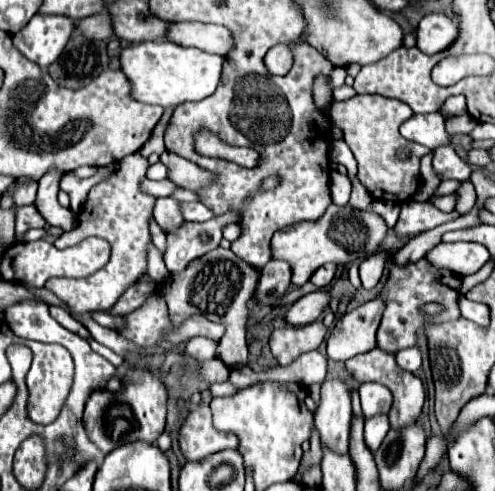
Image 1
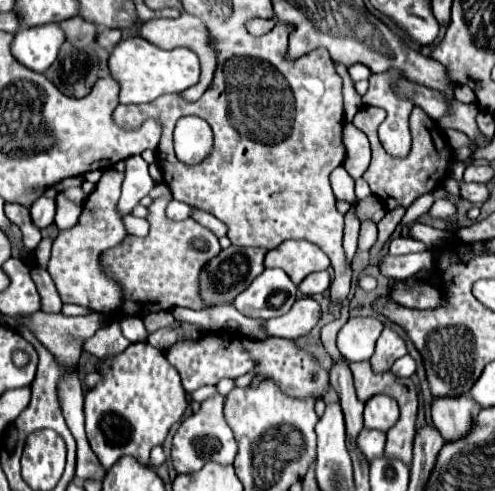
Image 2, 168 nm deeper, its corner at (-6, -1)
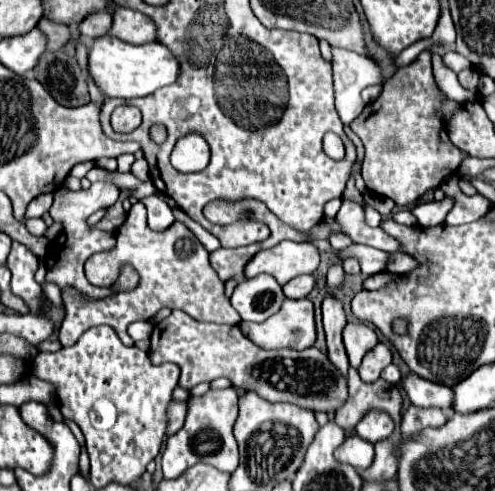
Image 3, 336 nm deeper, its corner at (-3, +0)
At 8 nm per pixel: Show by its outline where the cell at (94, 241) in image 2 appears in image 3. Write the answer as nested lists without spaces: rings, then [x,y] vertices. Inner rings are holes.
[[[94,182],[88,190],[80,190],[80,192],[72,192],[72,190],[56,190],[54,192],[54,204],[50,208],[50,216],[54,218],[54,222],[62,224],[62,232],[48,246],[48,254],[44,256],[44,262],[46,262],[46,280],[44,282],[46,284],[52,282],[60,290],[74,288],[78,294],[82,294],[88,300],[102,300],[108,294],[113,294],[118,290],[131,290],[137,286],[139,276],[129,264],[124,265],[120,278],[112,288],[92,286],[84,276],[84,262],[92,254],[102,252],[102,250],[110,250],[116,244],[116,236],[112,232],[104,232],[104,230],[100,230],[96,226],[90,226],[86,220],[96,210],[112,206],[118,200],[118,196],[120,196],[120,190],[112,182]]]

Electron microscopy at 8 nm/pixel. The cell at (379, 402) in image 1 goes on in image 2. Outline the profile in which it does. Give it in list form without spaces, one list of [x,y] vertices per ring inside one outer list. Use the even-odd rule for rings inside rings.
[[[375,395],[365,403],[365,429],[389,431],[399,419],[399,407],[395,399],[387,395]]]

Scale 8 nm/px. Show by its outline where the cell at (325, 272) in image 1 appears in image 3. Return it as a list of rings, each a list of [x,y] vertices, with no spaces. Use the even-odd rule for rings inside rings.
[[[312,274],[296,276],[288,284],[284,284],[284,294],[286,294],[286,298],[306,298],[314,286],[316,286],[316,278]]]

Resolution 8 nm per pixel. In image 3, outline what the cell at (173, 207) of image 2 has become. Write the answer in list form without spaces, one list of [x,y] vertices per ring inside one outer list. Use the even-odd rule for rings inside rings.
[[[154,194],[154,196],[148,196],[148,198],[142,198],[142,202],[146,204],[146,210],[148,210],[148,226],[152,230],[160,230],[162,232],[168,226],[172,226],[172,222],[176,220],[172,208],[162,200],[162,196]]]

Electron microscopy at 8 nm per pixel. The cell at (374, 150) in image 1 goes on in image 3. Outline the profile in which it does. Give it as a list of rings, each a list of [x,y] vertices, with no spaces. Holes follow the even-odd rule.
[[[424,50],[412,64],[398,68],[398,72],[386,82],[378,100],[370,102],[350,128],[366,148],[362,164],[366,188],[378,196],[394,200],[396,206],[412,206],[420,196],[438,188],[450,174],[454,174],[464,160],[464,152],[452,146],[446,130],[442,142],[430,50]]]

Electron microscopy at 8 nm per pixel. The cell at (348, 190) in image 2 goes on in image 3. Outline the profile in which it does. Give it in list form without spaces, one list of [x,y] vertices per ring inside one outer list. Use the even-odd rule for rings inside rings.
[[[342,198],[342,208],[336,214],[336,222],[340,222],[342,232],[348,234],[356,244],[368,244],[386,252],[400,252],[402,244],[386,234],[380,228],[370,228],[364,222],[362,206],[350,198]]]

